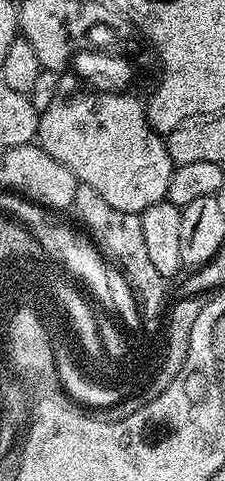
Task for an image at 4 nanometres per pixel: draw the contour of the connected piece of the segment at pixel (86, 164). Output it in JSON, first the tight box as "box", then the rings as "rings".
{"box":[35,91,175,214],"rings":[[[62,91],[53,99],[51,106],[47,106],[47,110],[39,113],[35,140],[41,145],[43,151],[51,154],[51,158],[55,158],[55,162],[63,162],[63,166],[67,166],[67,170],[71,170],[71,174],[75,174],[75,178],[80,183],[94,188],[110,206],[115,206],[115,210],[127,210],[140,214],[143,210],[147,210],[147,206],[155,206],[155,202],[168,197],[169,183],[175,165],[167,154],[164,139],[154,132],[149,120],[145,117],[142,101],[139,102],[129,95],[103,92],[103,98],[107,98],[109,102],[101,100],[101,124],[95,130],[87,130],[81,126],[83,122],[67,120],[71,91]]]}

